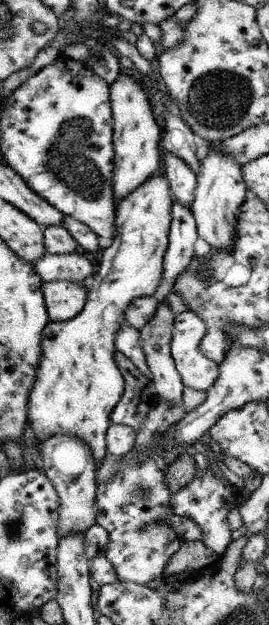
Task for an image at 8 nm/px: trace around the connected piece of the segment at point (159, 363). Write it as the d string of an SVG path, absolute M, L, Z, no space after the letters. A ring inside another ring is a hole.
M160 300L158 303L156 313L154 313L152 319L149 319L139 331L141 346L151 371L150 385L158 402L164 401L172 405L182 406L182 394L185 386L171 356L171 335L176 315L166 300Z

